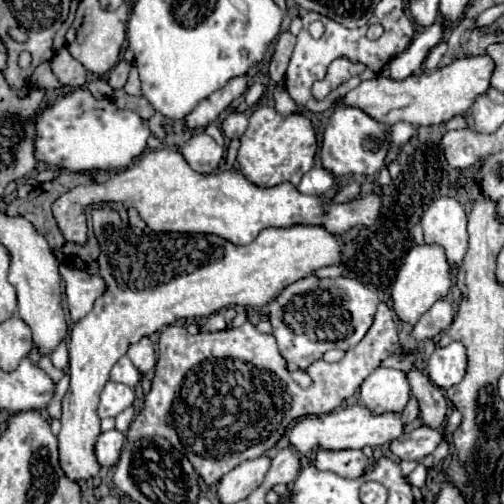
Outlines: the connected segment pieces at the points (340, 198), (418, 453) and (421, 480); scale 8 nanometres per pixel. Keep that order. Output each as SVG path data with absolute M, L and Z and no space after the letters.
M350 182L334 195L332 203L348 203L348 201L354 201L358 195L360 195L360 185L356 182Z
M420 425L418 429L404 433L400 439L390 443L390 451L400 459L422 461L444 441L444 433L440 429L432 429L428 425Z
M418 463L416 469L408 475L408 479L410 479L412 485L416 485L416 487L424 487L424 483L426 483L426 467L424 467L422 463Z

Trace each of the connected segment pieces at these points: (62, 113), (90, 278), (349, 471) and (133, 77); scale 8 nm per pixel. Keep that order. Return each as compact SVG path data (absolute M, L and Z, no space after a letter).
M78 87L64 97L60 97L56 103L46 105L44 109L36 111L34 119L34 157L36 161L44 163L46 167L62 167L68 171L118 171L126 169L144 149L146 139L150 137L148 121L142 119L138 113L120 109L112 99L96 99L86 87Z
M60 265L60 275L66 285L66 303L70 317L72 321L78 321L86 313L90 313L94 301L106 293L106 281L98 273L90 275L66 265Z
M320 449L316 455L316 467L322 471L338 473L340 477L356 479L364 473L368 459L362 451L324 451Z
M132 67L132 71L130 71L130 77L128 77L128 83L126 83L126 87L124 87L124 91L126 93L130 93L130 95L140 95L140 75L138 75L138 69L136 67Z

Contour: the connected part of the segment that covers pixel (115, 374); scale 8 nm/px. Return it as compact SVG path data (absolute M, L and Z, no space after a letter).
M122 357L114 367L112 367L112 373L110 373L110 379L112 381L118 381L118 383L124 383L128 387L136 387L142 379L142 375L138 373L138 369L134 367L134 363L128 359L128 357Z

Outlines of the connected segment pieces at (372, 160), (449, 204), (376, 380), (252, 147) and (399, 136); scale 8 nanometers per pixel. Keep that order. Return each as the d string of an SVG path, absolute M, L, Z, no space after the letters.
M336 107L324 131L320 157L322 165L334 175L348 175L348 173L374 175L384 167L388 147L390 143L384 125L380 121L376 121L358 107Z
M450 197L436 199L430 205L430 209L422 215L422 229L424 229L426 243L444 247L450 267L458 271L468 251L464 207Z
M378 367L360 385L360 401L376 415L402 413L410 399L410 385L404 371Z
M262 105L250 115L250 125L240 137L240 173L258 187L274 187L284 181L292 181L292 185L298 185L302 175L314 167L316 149L316 133L304 113L280 115L274 107Z
M400 121L400 123L394 123L394 125L392 125L392 141L394 141L396 145L406 143L414 133L416 133L416 127L414 127L412 123Z

